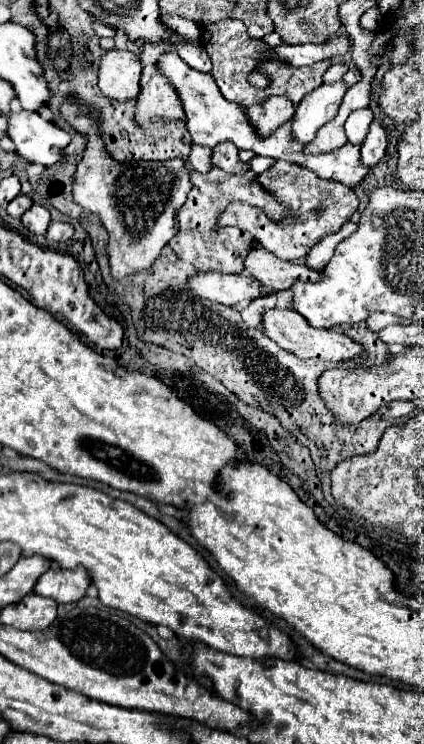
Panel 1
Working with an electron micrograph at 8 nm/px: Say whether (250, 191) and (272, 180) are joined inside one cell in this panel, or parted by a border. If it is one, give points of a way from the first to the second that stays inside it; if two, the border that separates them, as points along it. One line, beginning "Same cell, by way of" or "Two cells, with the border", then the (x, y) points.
Two cells, with the border (290, 216), (291, 211), (284, 207), (277, 199), (274, 199), (274, 196), (261, 186), (258, 176)

